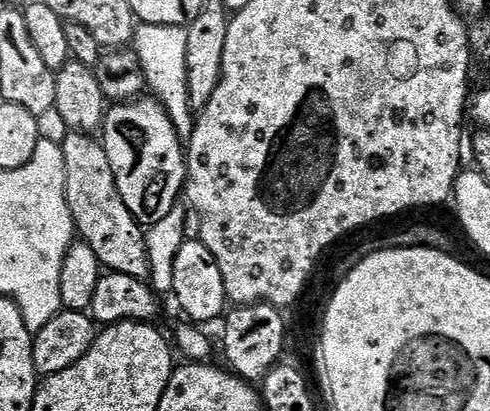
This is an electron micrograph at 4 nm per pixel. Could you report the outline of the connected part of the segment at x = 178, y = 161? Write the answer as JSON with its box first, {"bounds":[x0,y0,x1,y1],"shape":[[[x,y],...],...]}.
{"bounds":[101,98,187,226],"shape":[[[140,98],[108,107],[103,118],[101,139],[109,166],[113,166],[113,178],[117,178],[117,190],[121,190],[121,198],[125,198],[125,206],[129,206],[133,218],[144,226],[161,222],[161,218],[180,203],[187,179],[185,144],[164,112],[163,105],[155,98]]]}

